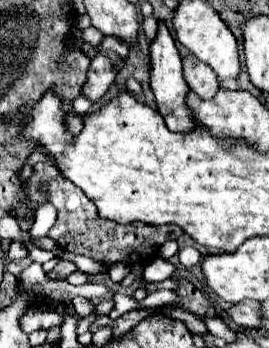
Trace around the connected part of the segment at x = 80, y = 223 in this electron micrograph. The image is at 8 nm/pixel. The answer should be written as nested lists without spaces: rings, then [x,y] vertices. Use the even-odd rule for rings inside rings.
[[[39,162],[33,166],[33,176],[29,178],[27,184],[21,186],[21,190],[25,194],[29,210],[37,210],[45,202],[55,206],[57,222],[47,236],[55,240],[59,248],[73,254],[89,256],[101,264],[127,262],[131,266],[133,264],[145,266],[151,262],[151,258],[157,256],[163,242],[177,238],[177,232],[173,230],[173,226],[145,226],[141,222],[125,226],[117,222],[105,222],[103,218],[99,218],[93,202],[77,186],[73,186],[73,182],[69,182],[67,178],[61,178],[61,172],[47,162]],[[41,184],[47,184],[47,194],[41,194]]]

